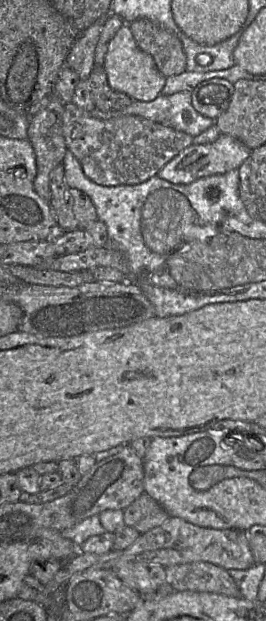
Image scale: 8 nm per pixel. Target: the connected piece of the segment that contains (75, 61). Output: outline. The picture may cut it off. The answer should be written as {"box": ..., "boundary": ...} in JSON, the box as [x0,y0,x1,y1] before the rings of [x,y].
{"box":[66,21,102,79],"boundary":[[[102,21],[81,32],[68,53],[66,66],[73,69],[80,79],[88,79],[95,66],[95,49],[101,29]]]}

